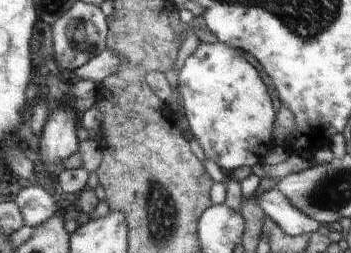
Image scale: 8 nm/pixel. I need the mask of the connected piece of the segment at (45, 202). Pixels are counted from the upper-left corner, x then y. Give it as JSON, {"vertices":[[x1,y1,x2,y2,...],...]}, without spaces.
{"vertices":[[37,184,18,192,16,201,23,209,26,226,38,227,52,219,58,211,55,194]]}

